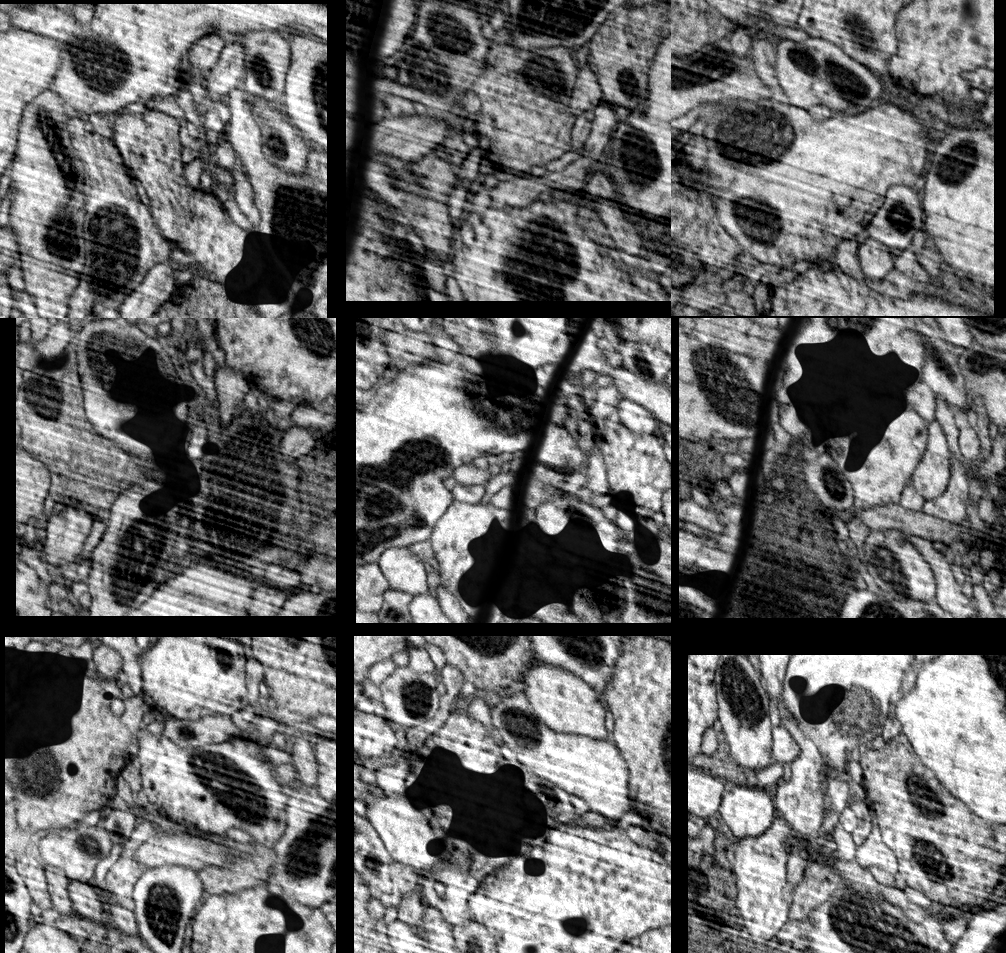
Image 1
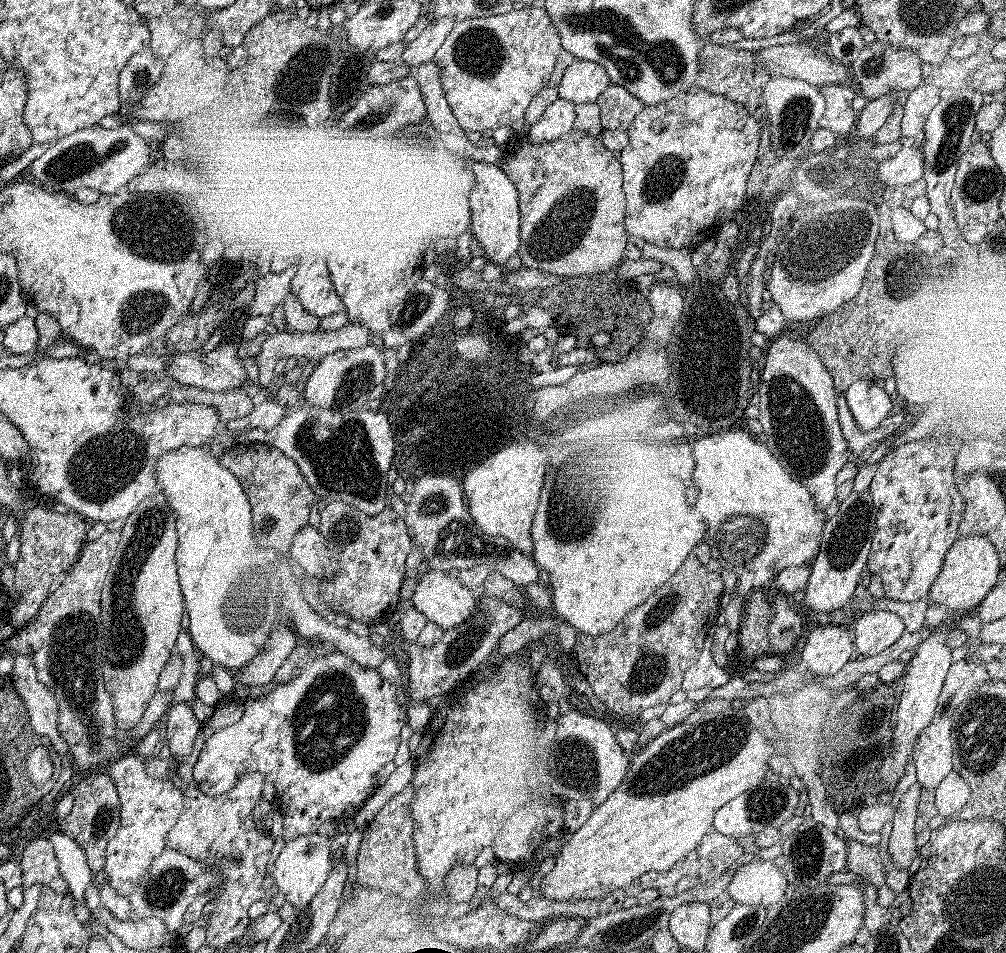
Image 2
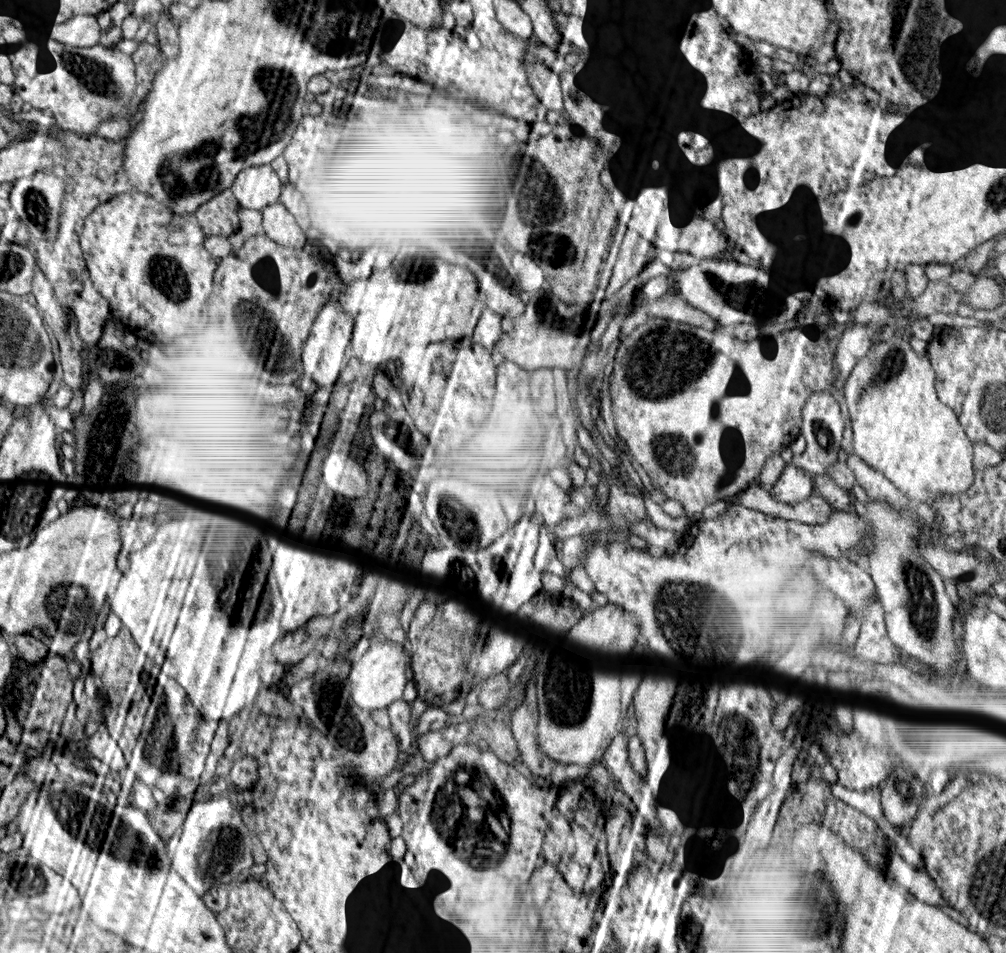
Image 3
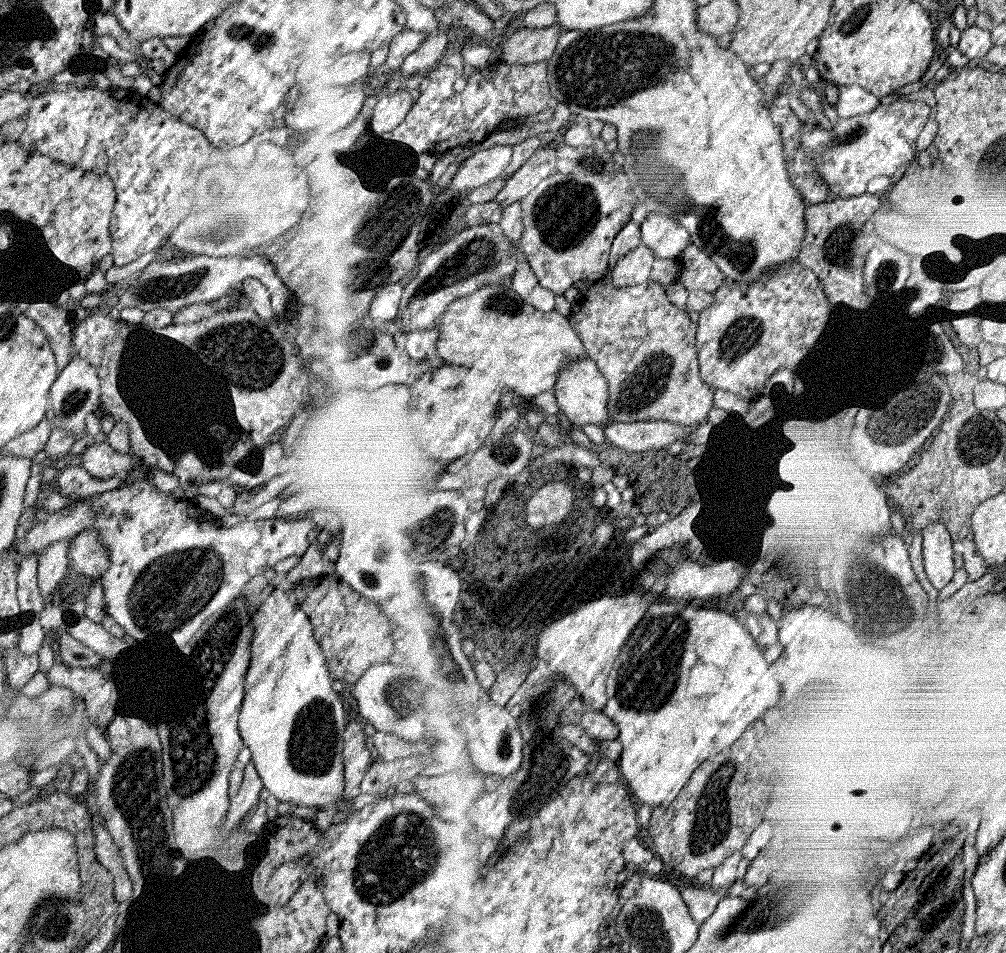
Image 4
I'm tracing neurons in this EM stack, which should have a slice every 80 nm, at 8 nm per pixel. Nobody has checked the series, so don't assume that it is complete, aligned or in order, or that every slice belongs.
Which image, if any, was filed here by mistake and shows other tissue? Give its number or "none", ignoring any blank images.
none

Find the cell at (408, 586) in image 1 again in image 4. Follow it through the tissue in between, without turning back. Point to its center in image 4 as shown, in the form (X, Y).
(665, 239)

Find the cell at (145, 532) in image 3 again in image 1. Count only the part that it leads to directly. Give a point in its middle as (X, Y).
(267, 602)

